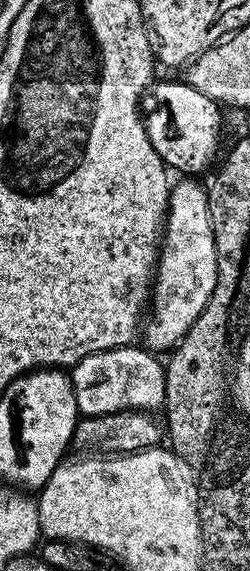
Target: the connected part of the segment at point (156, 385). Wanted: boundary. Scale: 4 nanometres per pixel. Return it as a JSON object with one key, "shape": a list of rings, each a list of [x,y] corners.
{"shape":[[[134,344],[121,345],[117,349],[109,351],[101,351],[89,355],[85,359],[81,359],[81,363],[77,363],[70,370],[71,386],[73,387],[73,395],[77,399],[77,407],[80,414],[85,417],[93,415],[105,415],[113,411],[121,411],[122,409],[142,409],[144,411],[159,411],[164,408],[167,396],[165,395],[165,387],[167,386],[167,374],[165,365],[162,360],[158,361],[154,352],[148,351],[146,348],[140,347],[135,349]]]}

